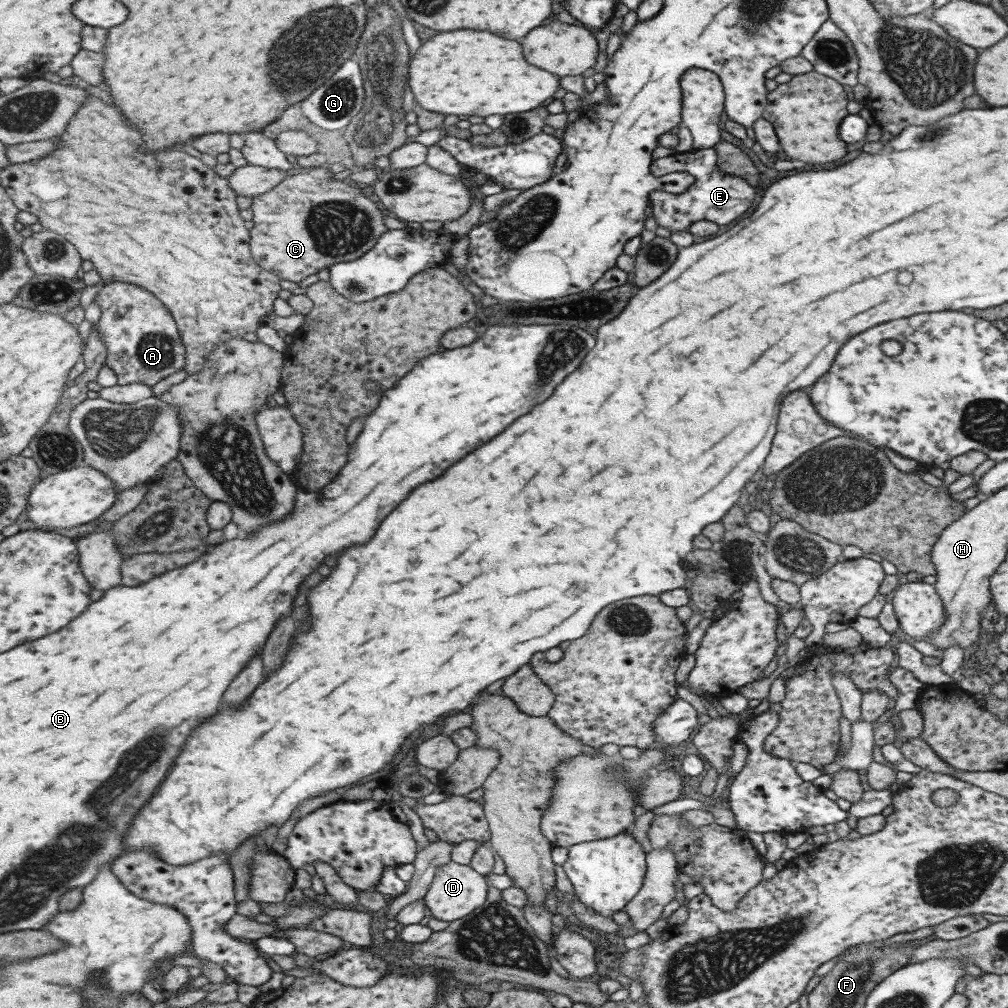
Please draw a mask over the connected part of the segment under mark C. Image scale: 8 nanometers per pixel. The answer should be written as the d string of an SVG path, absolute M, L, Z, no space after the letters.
M292 166L277 186L251 197L250 255L280 280L298 283L333 263L359 258L388 229L375 203L361 195L361 185L332 179L326 166Z

